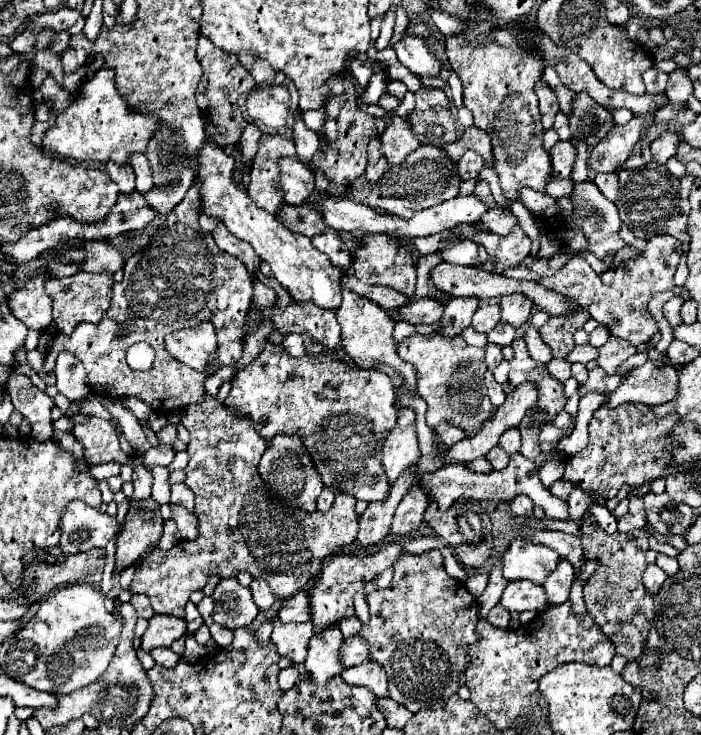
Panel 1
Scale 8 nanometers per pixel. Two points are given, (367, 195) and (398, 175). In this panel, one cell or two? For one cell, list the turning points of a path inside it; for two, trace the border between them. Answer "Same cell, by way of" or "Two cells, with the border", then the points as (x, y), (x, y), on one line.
Same cell, by way of (381, 183)

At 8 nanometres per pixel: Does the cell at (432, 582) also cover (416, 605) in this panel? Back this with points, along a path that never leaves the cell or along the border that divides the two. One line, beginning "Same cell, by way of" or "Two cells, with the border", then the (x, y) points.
Same cell, by way of (426, 597)

